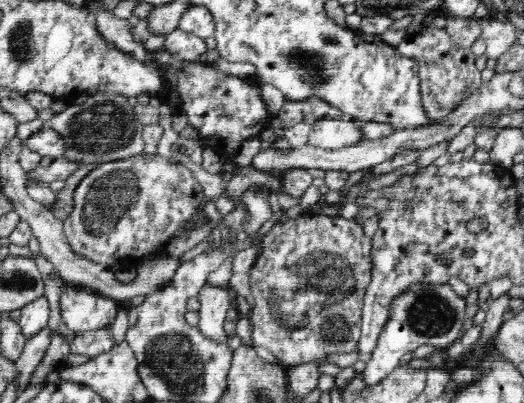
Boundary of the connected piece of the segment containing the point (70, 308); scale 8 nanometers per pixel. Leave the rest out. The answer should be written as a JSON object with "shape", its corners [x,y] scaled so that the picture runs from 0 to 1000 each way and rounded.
{"shape":[[[134,707],[118,722],[115,769],[132,819],[156,826],[162,819],[193,819],[219,799],[229,752],[212,737],[176,720]]]}

